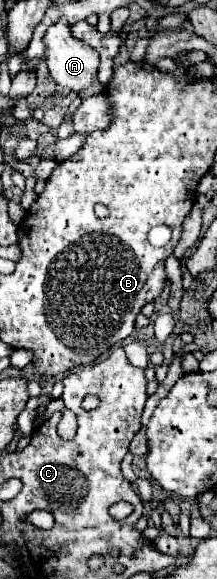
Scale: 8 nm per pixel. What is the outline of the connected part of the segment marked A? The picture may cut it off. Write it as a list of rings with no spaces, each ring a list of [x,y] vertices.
[[[60,17],[54,25],[48,27],[48,31],[44,33],[44,43],[46,43],[46,65],[50,69],[50,75],[52,79],[62,85],[62,87],[68,87],[72,91],[82,91],[86,89],[94,79],[96,79],[96,73],[98,73],[98,53],[88,47],[88,43],[82,43],[80,39],[76,39],[72,35],[72,29],[70,29],[70,23]]]

